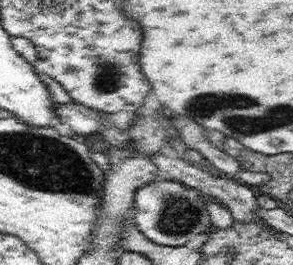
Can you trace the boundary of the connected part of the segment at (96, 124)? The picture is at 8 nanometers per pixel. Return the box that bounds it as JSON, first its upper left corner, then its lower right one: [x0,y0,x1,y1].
[54,101,105,136]

